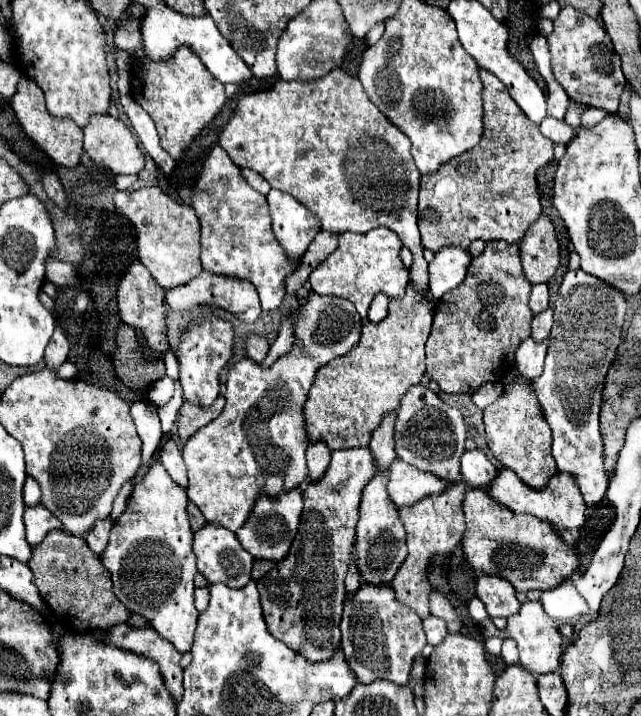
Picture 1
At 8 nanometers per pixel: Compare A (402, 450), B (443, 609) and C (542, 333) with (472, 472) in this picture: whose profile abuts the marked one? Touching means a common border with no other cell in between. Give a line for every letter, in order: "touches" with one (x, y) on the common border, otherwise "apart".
A: touches (460, 464)
B: touches (464, 482)
C: apart

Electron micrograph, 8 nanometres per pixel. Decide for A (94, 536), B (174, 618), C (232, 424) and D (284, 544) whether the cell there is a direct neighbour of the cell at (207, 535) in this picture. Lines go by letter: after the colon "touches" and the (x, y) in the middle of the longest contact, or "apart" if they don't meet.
A: apart
B: touches (193, 552)
C: touches (222, 526)
D: touches (243, 546)

